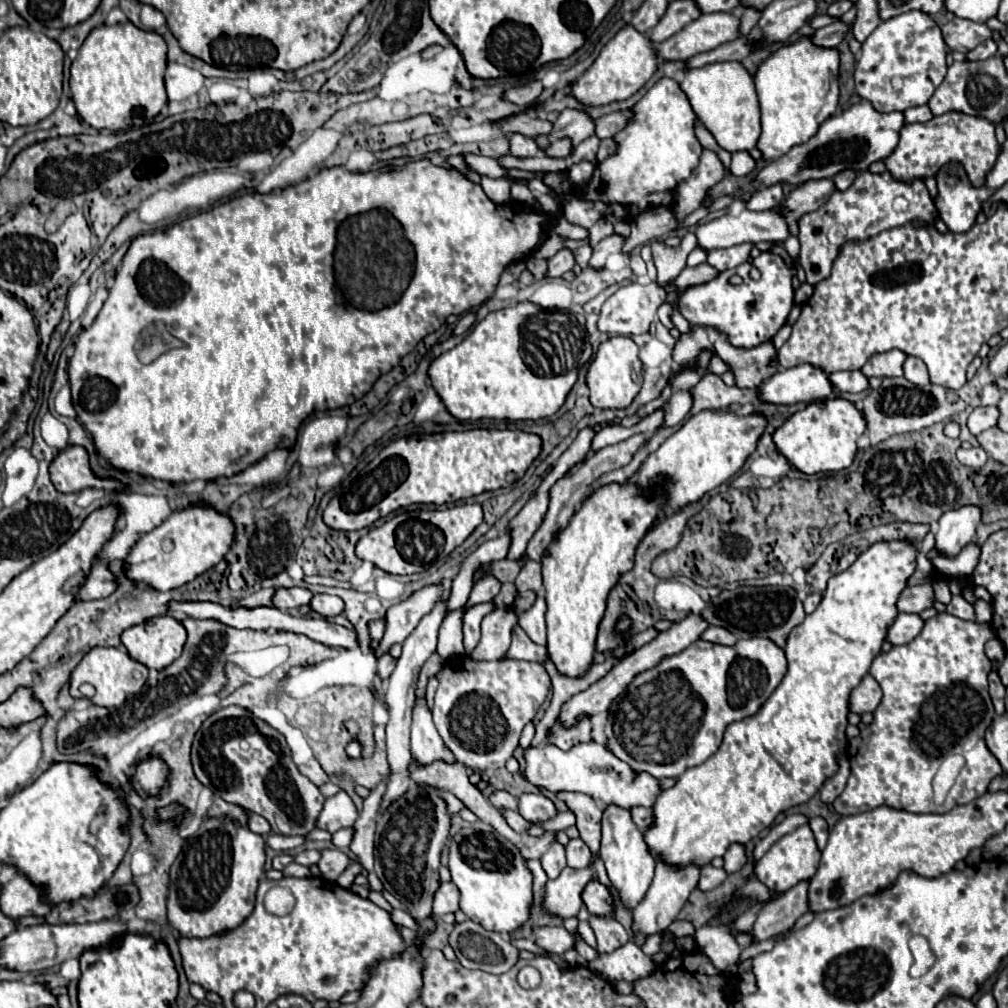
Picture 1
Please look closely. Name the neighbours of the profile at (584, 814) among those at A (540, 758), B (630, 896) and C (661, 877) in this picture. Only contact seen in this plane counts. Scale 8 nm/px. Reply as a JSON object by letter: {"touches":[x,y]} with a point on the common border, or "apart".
{"A":{"touches":[583,793]},"B":{"touches":[601,830]},"C":"apart"}

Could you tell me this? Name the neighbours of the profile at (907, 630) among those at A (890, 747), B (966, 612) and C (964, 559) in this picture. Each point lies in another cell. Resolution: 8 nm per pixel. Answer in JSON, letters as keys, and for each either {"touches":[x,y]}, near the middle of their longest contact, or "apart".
{"A":{"touches":[912,639]},"B":"apart","C":"apart"}

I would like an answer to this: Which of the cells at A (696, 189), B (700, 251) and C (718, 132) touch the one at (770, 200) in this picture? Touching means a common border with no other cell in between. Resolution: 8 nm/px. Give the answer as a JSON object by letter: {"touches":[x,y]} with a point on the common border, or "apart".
{"A":"apart","B":{"touches":[763,210]},"C":"apart"}

